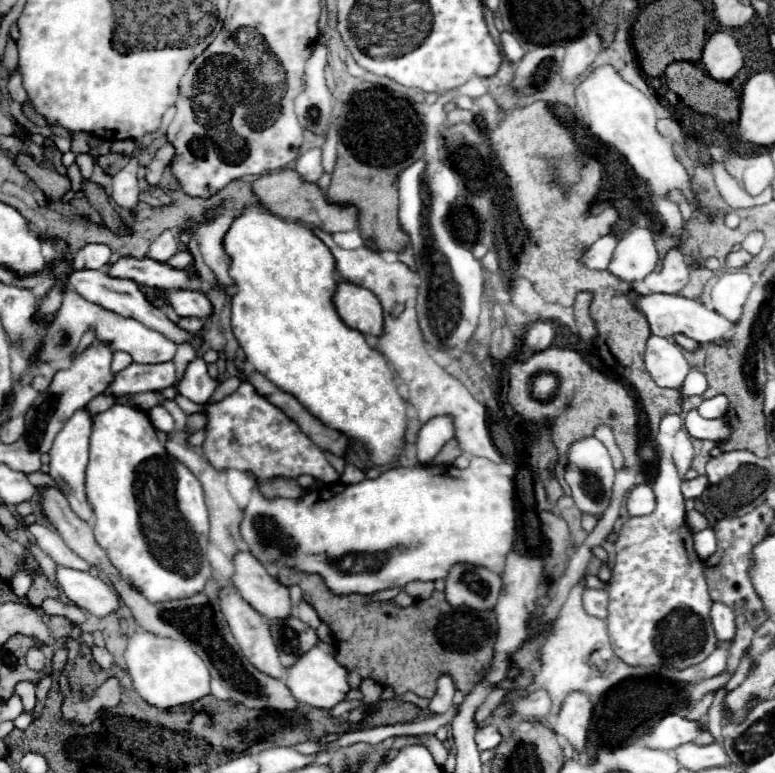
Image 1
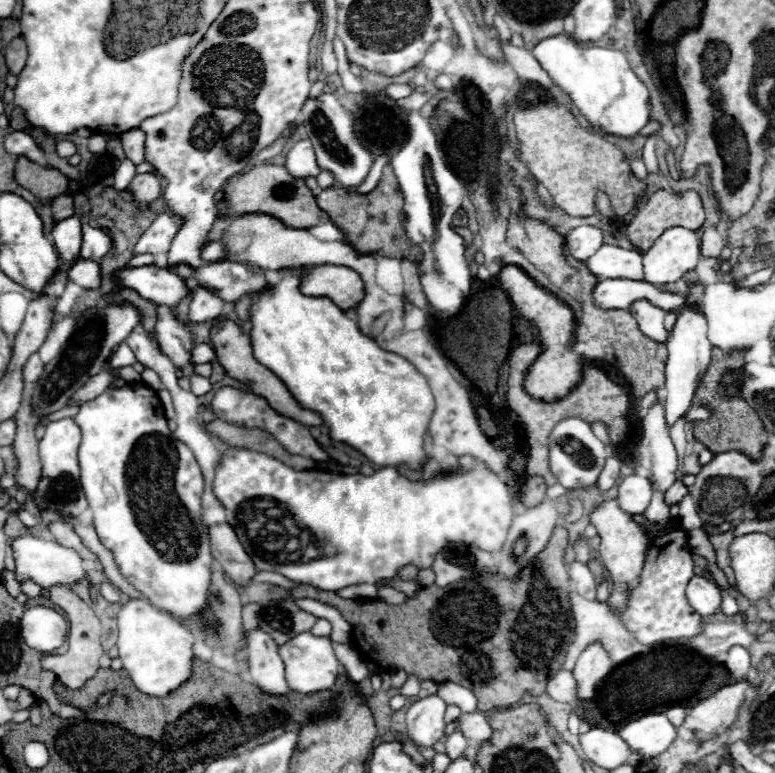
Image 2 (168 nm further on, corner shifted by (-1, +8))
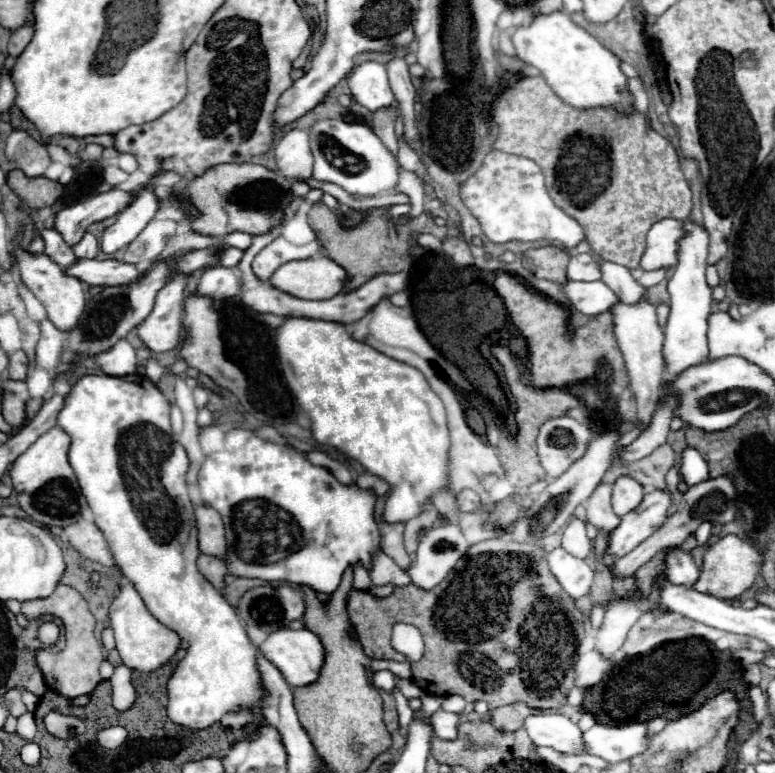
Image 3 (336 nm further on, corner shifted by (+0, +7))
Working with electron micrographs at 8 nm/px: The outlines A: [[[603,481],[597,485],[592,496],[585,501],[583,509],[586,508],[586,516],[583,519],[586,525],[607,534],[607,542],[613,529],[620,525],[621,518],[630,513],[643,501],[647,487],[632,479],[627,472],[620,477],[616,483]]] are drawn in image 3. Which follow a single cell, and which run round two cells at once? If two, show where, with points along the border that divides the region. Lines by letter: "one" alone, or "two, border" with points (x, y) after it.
A: two, border (612, 483), (610, 504), (612, 509), (621, 517)

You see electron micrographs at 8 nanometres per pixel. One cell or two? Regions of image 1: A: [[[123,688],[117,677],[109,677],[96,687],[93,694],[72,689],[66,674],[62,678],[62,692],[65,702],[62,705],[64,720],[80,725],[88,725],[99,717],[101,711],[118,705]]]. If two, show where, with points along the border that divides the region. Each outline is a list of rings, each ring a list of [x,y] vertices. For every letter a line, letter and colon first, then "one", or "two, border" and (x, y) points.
A: one

